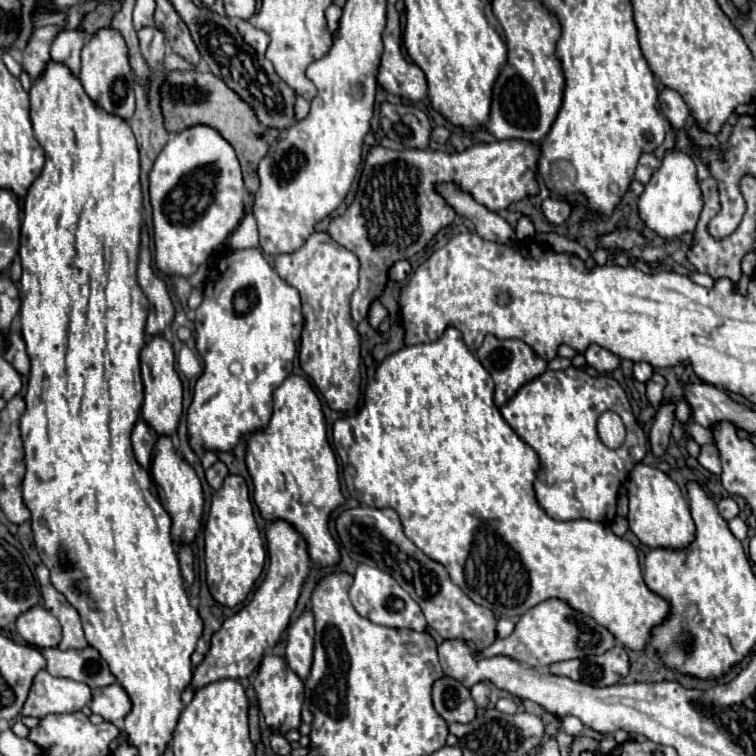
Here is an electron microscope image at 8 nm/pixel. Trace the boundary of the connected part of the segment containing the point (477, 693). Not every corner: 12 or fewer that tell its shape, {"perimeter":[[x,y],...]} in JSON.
{"perimeter":[[483,682],[471,688],[479,708],[489,704],[489,686]]}

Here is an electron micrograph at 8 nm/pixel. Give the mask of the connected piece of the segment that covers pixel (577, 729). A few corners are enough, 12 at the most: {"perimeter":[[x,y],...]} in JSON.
{"perimeter":[[563,718],[563,730],[577,738],[583,730],[579,718]]}

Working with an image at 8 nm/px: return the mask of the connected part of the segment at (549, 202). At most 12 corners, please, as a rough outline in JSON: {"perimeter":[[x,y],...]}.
{"perimeter":[[561,198],[543,200],[551,224],[563,224],[573,204]]}

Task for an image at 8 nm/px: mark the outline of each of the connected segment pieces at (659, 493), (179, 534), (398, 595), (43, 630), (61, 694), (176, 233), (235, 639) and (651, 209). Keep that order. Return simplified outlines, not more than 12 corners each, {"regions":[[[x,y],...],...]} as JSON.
{"regions":[[[659,468],[625,482],[629,528],[651,548],[685,548],[687,500]],[[157,438],[149,470],[173,520],[175,544],[201,526],[203,490],[171,438]],[[359,564],[355,610],[381,626],[427,630],[419,604],[379,568]],[[41,604],[15,622],[17,634],[37,646],[59,644],[61,626]],[[39,670],[21,714],[77,712],[91,688]],[[171,134],[149,174],[155,262],[191,276],[243,218],[235,148]],[[267,522],[269,568],[211,638],[193,688],[247,678],[273,648],[311,568],[307,540]],[[671,148],[639,198],[663,238],[693,232],[703,208],[695,162]]]}

